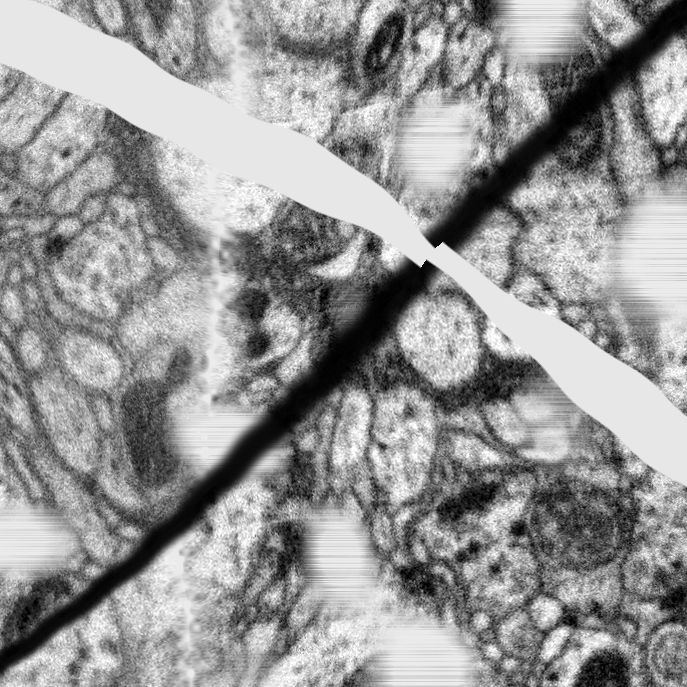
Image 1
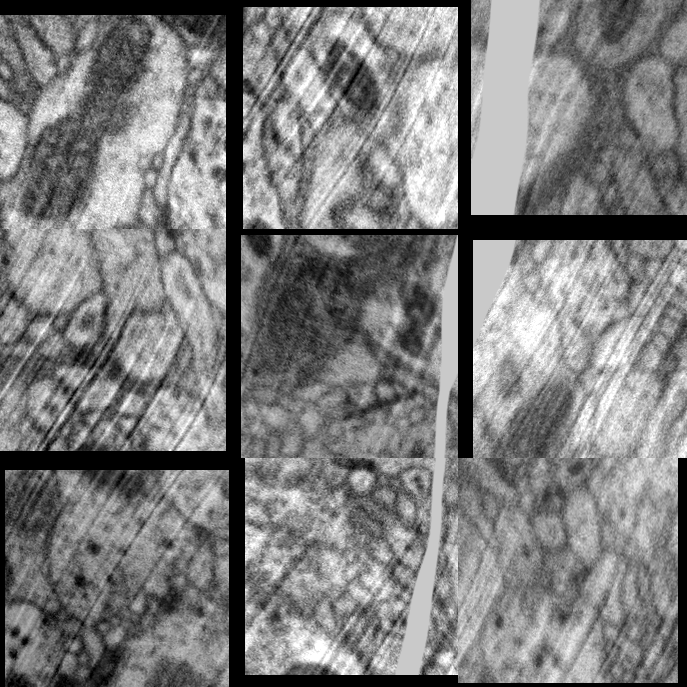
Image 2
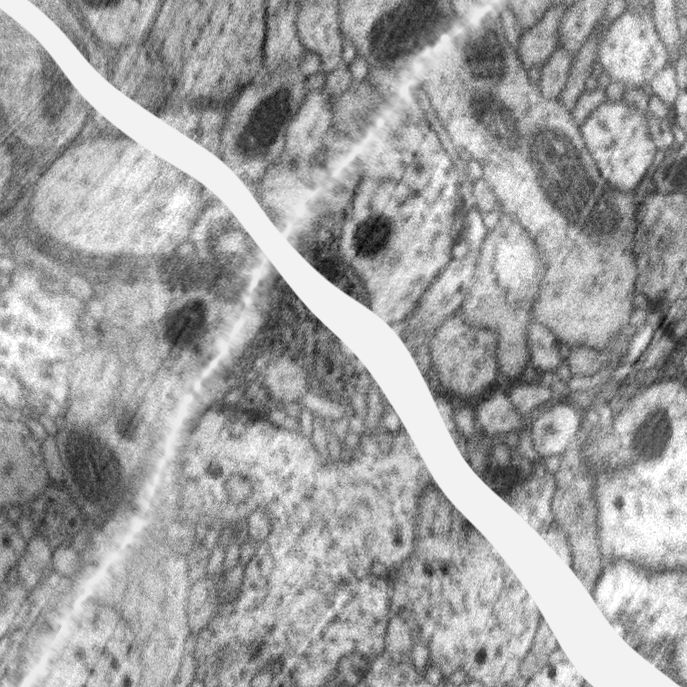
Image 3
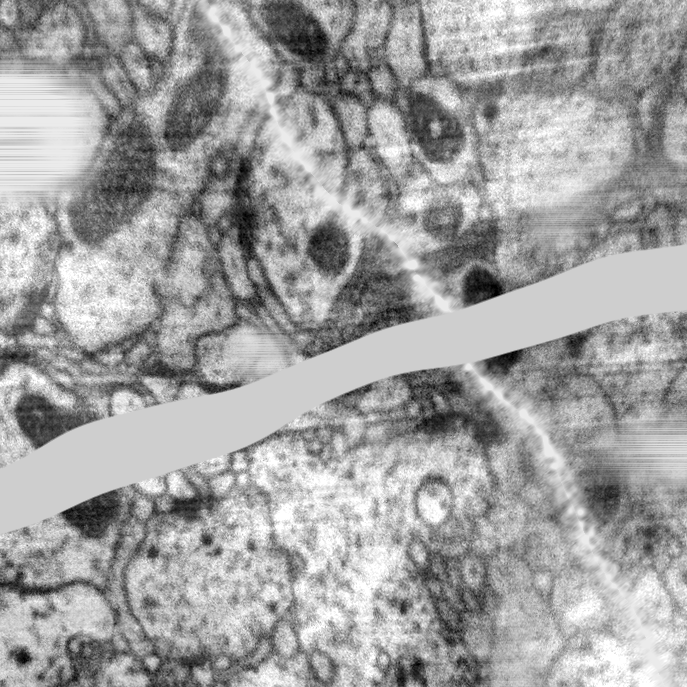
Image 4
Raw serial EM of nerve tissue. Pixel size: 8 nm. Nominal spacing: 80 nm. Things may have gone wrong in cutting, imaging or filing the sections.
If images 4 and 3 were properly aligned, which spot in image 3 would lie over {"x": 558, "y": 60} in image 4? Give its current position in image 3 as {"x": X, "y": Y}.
{"x": 140, "y": 90}

